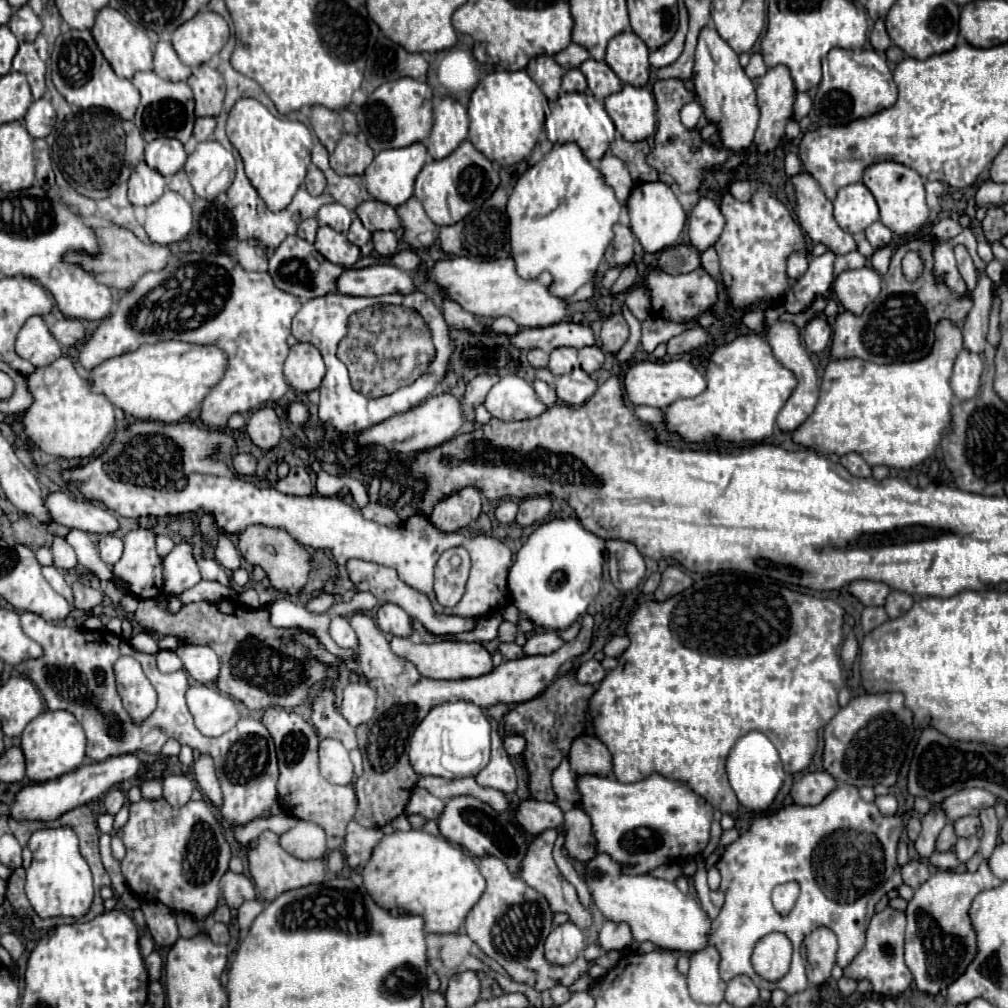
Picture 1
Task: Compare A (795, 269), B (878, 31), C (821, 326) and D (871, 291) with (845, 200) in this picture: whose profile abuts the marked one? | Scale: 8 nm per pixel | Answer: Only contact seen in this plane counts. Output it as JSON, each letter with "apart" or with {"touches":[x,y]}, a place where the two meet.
{"A":"apart","B":"apart","C":"apart","D":"apart"}

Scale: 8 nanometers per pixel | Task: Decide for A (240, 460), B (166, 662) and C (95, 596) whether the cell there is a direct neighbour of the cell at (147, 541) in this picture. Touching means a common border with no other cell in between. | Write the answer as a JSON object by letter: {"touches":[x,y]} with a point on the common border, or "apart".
{"A":"apart","B":"apart","C":"apart"}

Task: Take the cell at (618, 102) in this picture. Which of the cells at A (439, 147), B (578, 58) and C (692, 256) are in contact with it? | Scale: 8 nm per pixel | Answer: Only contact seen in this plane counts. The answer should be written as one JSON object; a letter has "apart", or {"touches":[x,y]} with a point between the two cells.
{"A":"apart","B":"apart","C":"apart"}

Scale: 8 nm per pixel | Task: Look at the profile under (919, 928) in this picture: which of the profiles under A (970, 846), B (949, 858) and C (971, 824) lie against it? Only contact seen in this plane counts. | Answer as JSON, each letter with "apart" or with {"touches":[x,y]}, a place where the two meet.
{"A":{"touches":[980,843]},"B":{"touches":[946,870]},"C":{"touches":[980,824]}}

